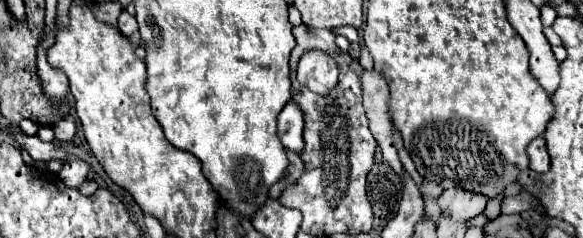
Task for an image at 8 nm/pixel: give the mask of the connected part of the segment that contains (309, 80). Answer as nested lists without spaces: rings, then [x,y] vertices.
[[[308,49],[298,63],[298,81],[314,93],[326,95],[338,83],[338,65],[332,57],[320,49]]]

